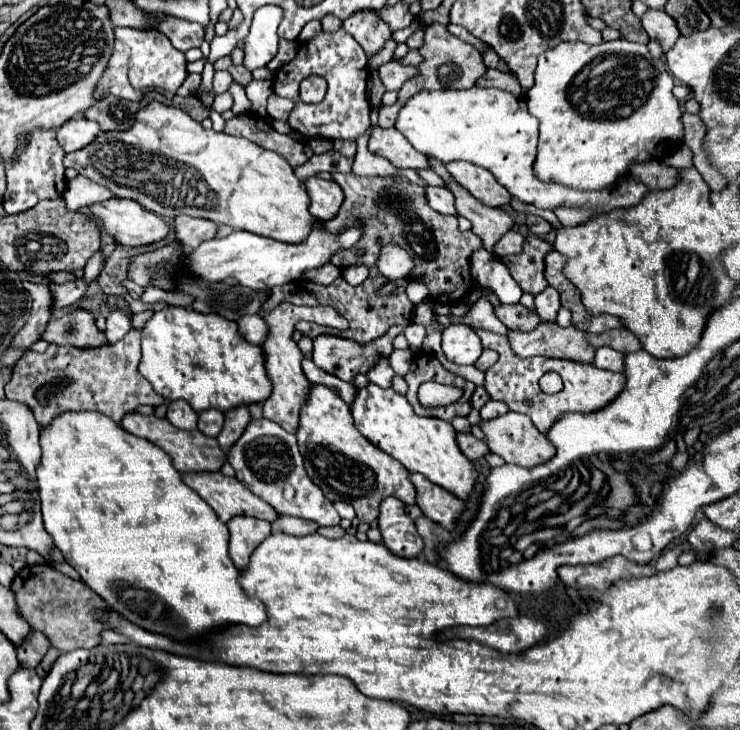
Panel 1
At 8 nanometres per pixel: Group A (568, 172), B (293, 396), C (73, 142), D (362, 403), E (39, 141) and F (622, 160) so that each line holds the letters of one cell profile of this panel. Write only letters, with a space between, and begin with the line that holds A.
A F
B
C
D
E

